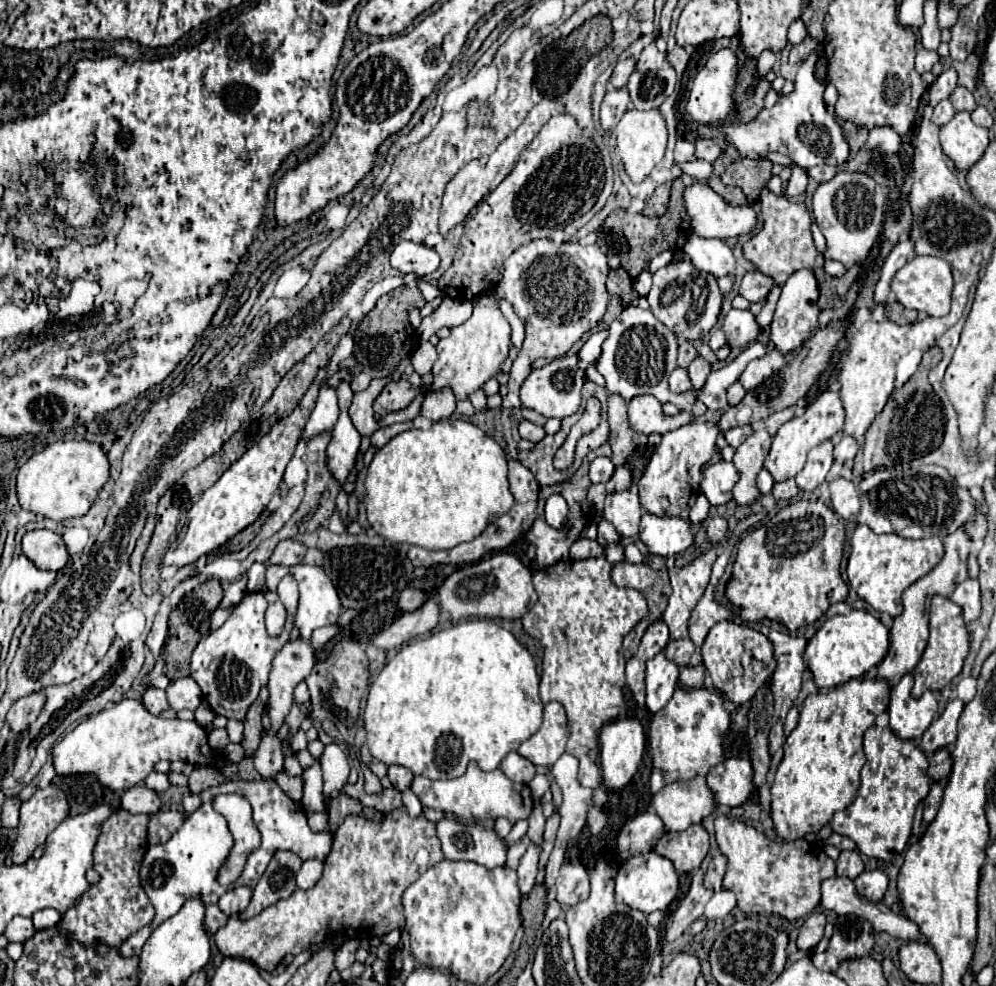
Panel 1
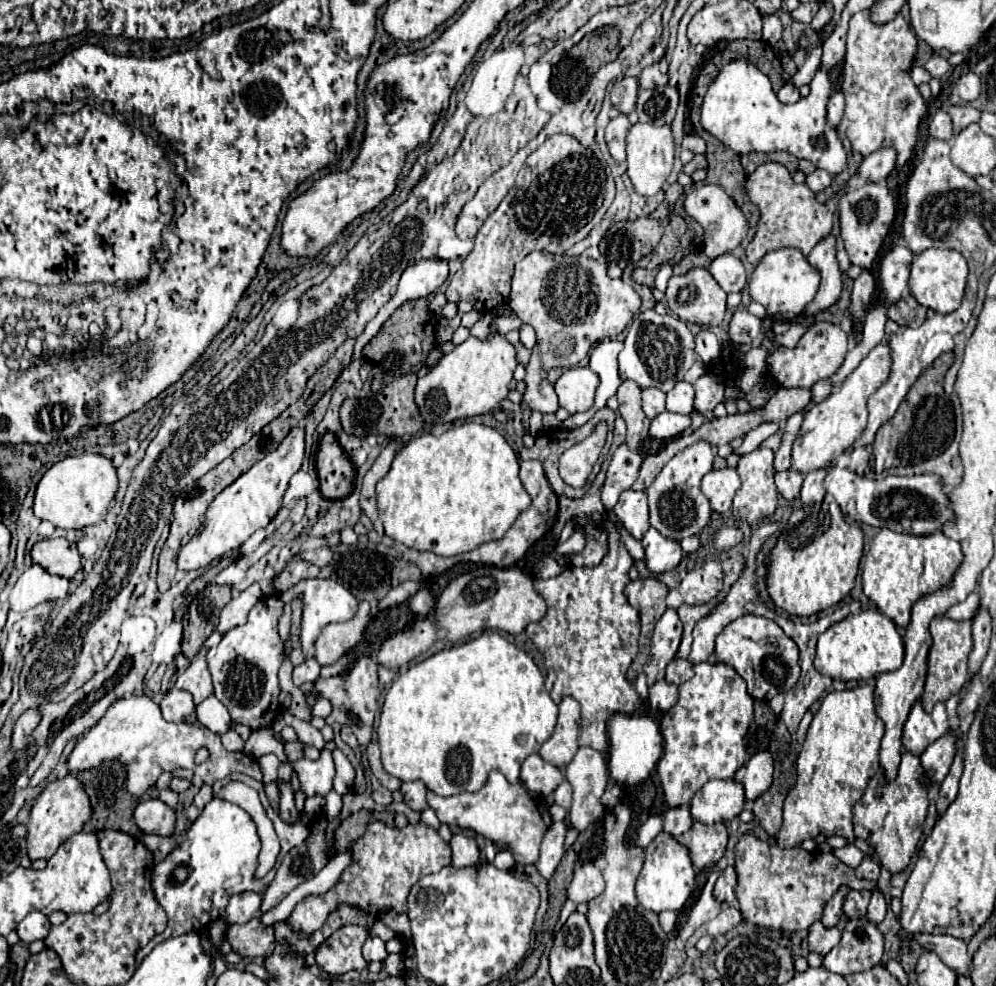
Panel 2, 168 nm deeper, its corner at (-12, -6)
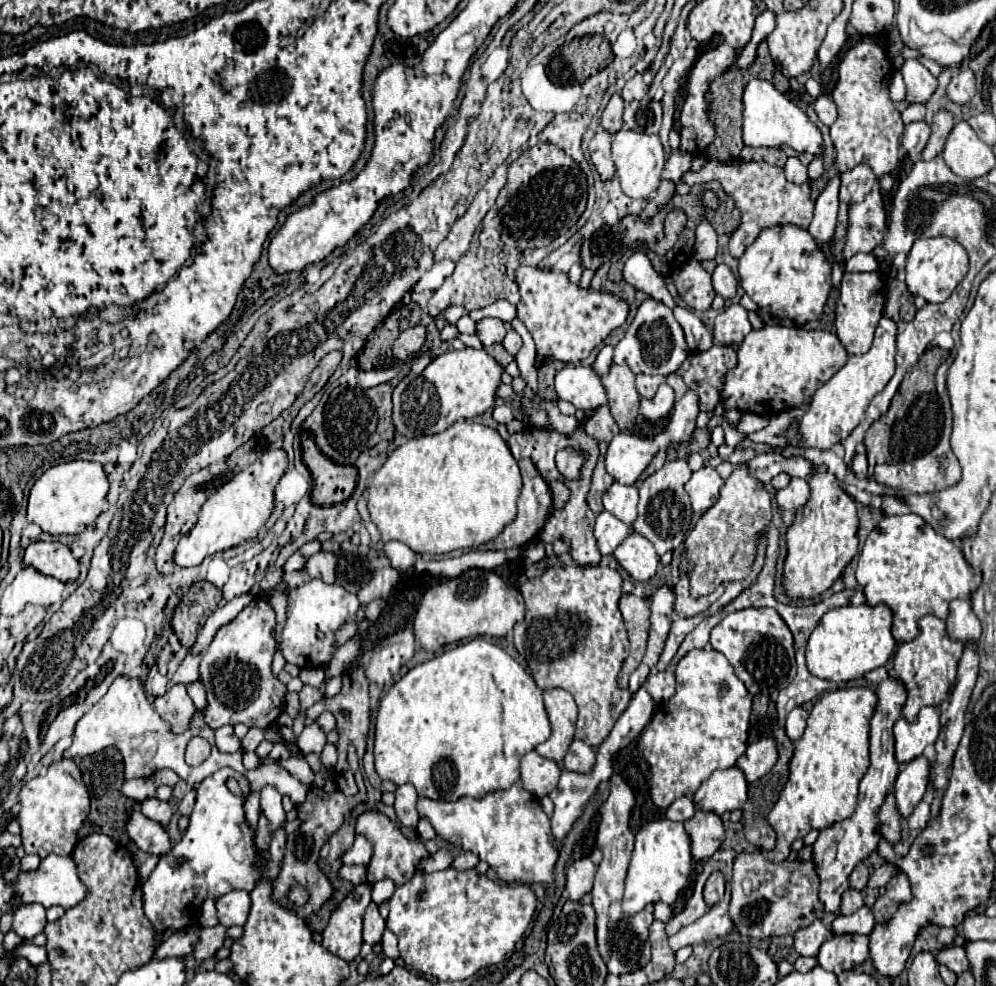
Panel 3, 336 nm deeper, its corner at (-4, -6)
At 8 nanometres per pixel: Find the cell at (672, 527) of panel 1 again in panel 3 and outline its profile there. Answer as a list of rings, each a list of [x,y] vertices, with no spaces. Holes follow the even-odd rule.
[[[631,533],[617,547],[615,557],[635,581],[649,581],[659,569],[659,555],[653,549],[653,543],[639,533]]]

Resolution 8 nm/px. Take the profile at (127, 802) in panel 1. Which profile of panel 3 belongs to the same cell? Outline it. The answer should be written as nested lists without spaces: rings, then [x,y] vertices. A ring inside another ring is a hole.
[[[133,811],[133,815],[129,817],[127,833],[141,851],[163,855],[171,849],[171,841],[169,841],[165,827],[161,823],[145,817],[141,811]]]

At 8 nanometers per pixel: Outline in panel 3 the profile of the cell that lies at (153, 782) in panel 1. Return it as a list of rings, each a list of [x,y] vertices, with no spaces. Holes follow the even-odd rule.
[[[155,797],[145,799],[145,801],[141,803],[141,811],[143,811],[143,815],[147,815],[147,817],[153,819],[153,821],[159,821],[161,825],[167,825],[169,819],[171,819],[171,815],[173,815],[169,803],[167,803],[167,801],[159,801],[159,799],[155,799]]]

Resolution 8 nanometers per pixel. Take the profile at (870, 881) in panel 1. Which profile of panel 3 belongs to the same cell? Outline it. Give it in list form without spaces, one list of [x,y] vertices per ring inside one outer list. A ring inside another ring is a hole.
[[[863,905],[861,909],[857,909],[851,915],[837,915],[837,919],[833,921],[833,929],[837,935],[843,935],[843,933],[869,935],[873,931],[873,927],[875,927],[873,911],[867,905]]]

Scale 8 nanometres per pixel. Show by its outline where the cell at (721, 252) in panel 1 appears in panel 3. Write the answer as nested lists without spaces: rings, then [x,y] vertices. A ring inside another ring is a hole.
[[[719,263],[715,267],[715,271],[713,271],[713,287],[725,299],[731,299],[735,295],[735,291],[737,291],[737,277],[733,275],[733,271],[725,263]]]

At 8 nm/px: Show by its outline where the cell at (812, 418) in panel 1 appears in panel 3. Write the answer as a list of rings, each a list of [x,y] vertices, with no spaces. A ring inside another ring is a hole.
[[[881,317],[875,329],[871,349],[865,355],[849,357],[849,361],[825,385],[815,391],[809,409],[799,423],[801,437],[795,445],[803,449],[813,447],[819,451],[829,451],[835,443],[841,443],[845,441],[845,437],[849,437],[849,433],[865,419],[865,409],[871,399],[889,383],[895,373],[895,335],[895,323],[887,317]]]

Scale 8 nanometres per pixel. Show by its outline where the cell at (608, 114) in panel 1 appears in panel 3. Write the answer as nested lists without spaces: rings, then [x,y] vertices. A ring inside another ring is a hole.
[[[597,129],[597,133],[589,143],[589,157],[603,181],[615,175],[615,165],[611,157],[611,139],[613,139],[613,133],[609,133],[607,129]]]

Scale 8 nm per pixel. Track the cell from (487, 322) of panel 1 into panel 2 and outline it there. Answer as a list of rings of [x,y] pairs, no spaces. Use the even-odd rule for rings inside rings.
[[[493,335],[489,341],[469,337],[451,353],[443,355],[427,375],[419,377],[415,387],[415,403],[425,425],[445,425],[455,419],[485,415],[495,411],[509,393],[509,381],[515,371],[515,349],[503,335]]]

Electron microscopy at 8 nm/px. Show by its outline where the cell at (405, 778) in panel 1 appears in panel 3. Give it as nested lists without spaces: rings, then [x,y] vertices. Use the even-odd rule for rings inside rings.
[[[399,785],[395,791],[395,811],[397,819],[407,827],[417,827],[419,813],[415,809],[417,791],[413,785]]]

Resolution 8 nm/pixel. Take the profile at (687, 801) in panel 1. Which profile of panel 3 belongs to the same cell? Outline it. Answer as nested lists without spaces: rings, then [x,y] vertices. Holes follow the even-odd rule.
[[[737,767],[715,771],[693,795],[693,803],[699,811],[711,811],[717,815],[741,809],[745,801],[747,781]]]

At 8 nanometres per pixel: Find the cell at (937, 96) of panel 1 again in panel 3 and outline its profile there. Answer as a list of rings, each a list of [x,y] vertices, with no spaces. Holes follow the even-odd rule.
[[[961,69],[957,75],[953,75],[949,87],[947,87],[947,95],[953,103],[965,105],[967,101],[971,101],[971,97],[975,95],[975,75],[971,69]]]

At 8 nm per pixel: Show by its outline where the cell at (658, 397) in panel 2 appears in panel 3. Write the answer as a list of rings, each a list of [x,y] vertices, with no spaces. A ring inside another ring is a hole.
[[[637,375],[637,391],[639,395],[645,397],[653,397],[653,393],[657,393],[657,387],[663,383],[661,375]]]

